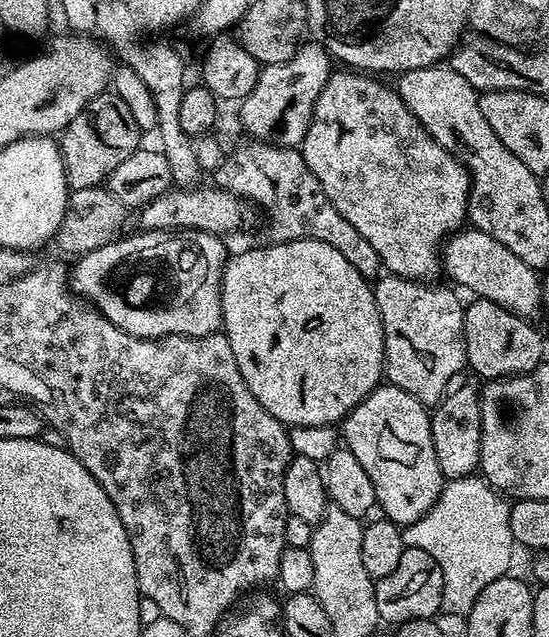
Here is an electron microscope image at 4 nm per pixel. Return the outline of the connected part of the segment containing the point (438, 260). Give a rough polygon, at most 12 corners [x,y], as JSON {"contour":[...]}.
{"contour":[[332,74],[299,146],[392,276],[432,282],[469,170],[396,88]]}

